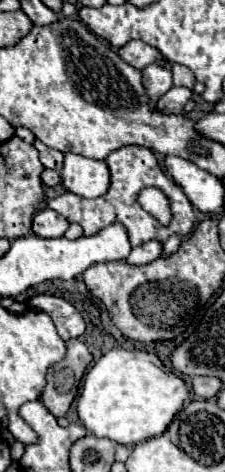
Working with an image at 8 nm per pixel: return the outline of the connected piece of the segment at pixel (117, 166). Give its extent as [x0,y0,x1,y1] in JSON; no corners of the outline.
[45,146,195,246]

